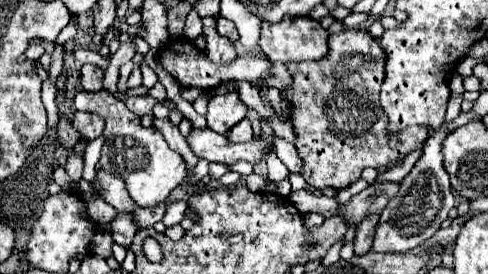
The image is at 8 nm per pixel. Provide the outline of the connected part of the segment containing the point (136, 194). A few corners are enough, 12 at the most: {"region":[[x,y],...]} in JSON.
{"region":[[106,90],[76,110],[104,118],[100,164],[138,206],[184,182],[184,158]]}

